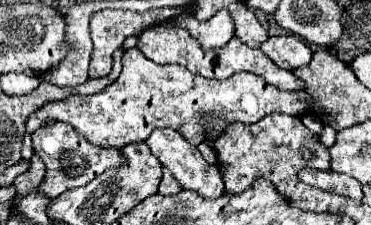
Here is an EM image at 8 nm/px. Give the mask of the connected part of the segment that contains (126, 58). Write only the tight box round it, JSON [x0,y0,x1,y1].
[23,47,313,151]

